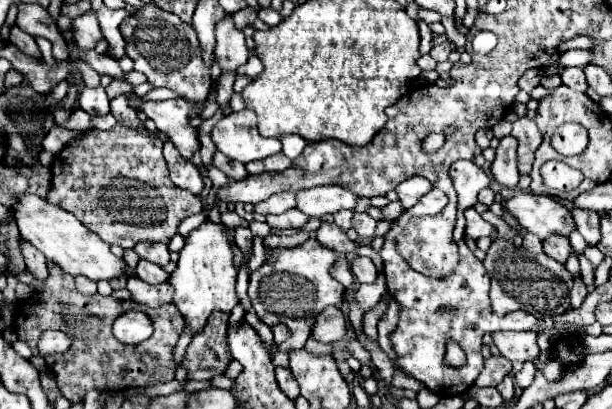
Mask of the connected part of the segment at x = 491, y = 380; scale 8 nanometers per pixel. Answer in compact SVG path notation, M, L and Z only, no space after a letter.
M492 355L490 359L484 361L484 369L474 381L474 387L496 387L502 381L502 377L510 373L510 369L512 369L512 363L508 359L504 359L502 355L500 357Z

